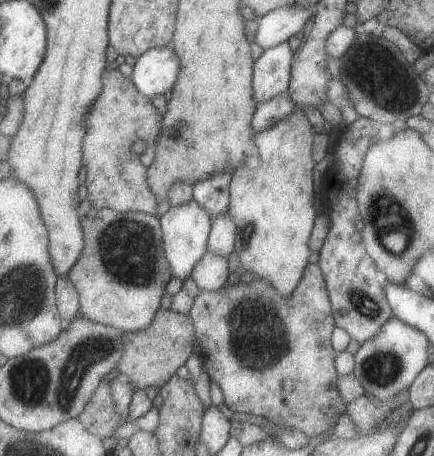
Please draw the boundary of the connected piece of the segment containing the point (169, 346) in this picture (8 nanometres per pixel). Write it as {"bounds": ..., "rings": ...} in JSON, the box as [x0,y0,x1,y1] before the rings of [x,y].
{"bounds":[120,308,198,389],"rings":[[[162,308],[151,327],[126,335],[126,357],[122,359],[120,371],[127,375],[135,389],[161,388],[196,353],[198,329],[190,314]]]}

